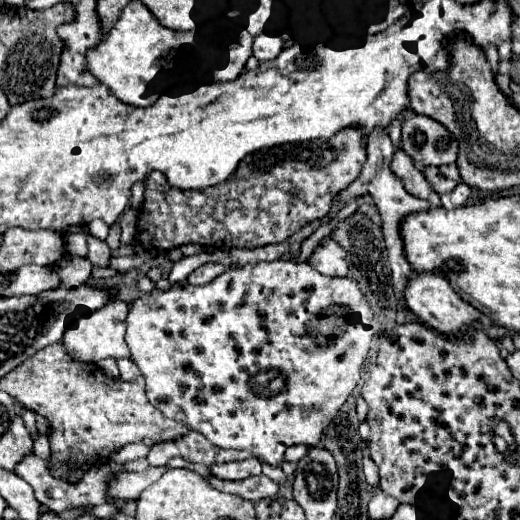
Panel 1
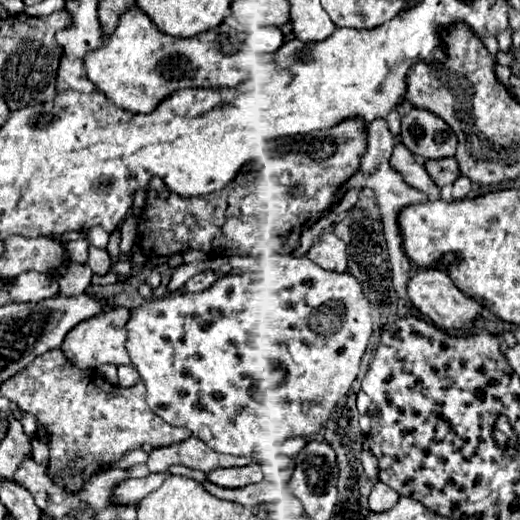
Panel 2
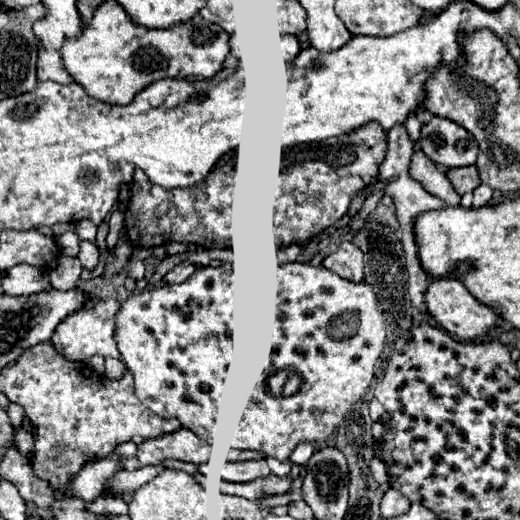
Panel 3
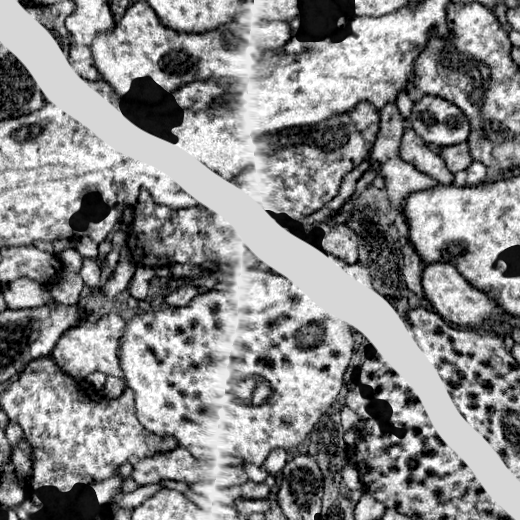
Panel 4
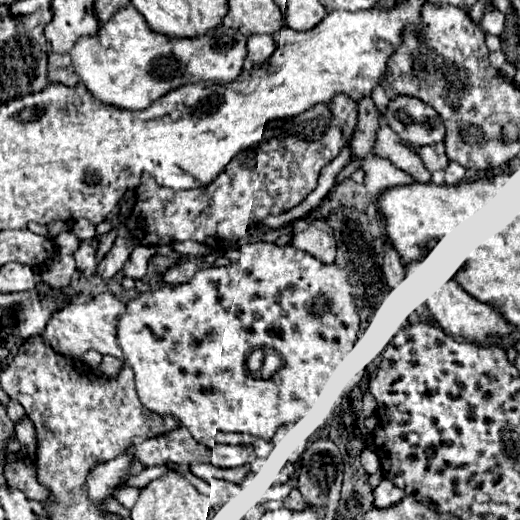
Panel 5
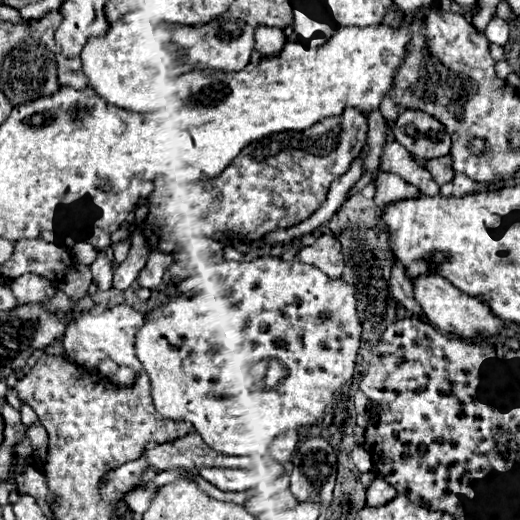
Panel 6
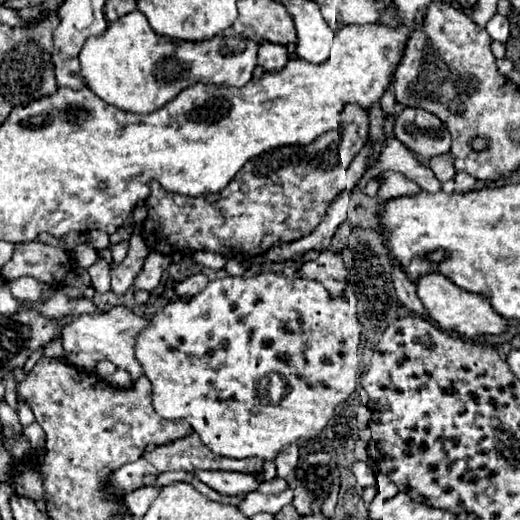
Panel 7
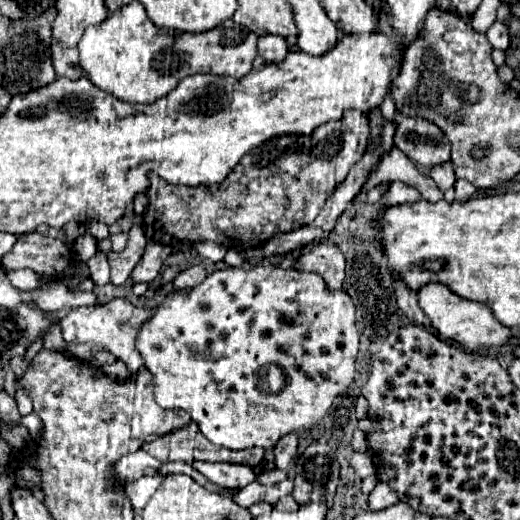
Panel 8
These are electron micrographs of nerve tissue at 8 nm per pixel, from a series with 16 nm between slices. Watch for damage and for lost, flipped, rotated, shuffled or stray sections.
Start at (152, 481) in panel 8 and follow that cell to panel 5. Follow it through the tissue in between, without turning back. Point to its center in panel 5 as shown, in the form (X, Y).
(128, 499)

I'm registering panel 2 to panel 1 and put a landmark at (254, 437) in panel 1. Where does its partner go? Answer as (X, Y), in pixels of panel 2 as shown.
(255, 444)

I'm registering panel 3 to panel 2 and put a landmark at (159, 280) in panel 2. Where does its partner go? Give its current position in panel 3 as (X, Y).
(143, 272)

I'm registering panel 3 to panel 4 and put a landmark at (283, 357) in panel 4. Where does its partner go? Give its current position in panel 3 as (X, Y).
(317, 346)

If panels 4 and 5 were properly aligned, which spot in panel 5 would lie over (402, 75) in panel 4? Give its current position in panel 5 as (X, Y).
(378, 72)

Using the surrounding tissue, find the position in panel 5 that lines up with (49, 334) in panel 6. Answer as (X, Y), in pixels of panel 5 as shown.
(31, 322)

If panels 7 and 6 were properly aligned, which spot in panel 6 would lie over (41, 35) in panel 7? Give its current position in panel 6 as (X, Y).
(42, 33)

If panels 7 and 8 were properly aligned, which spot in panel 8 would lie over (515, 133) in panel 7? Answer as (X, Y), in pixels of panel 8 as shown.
(516, 142)

